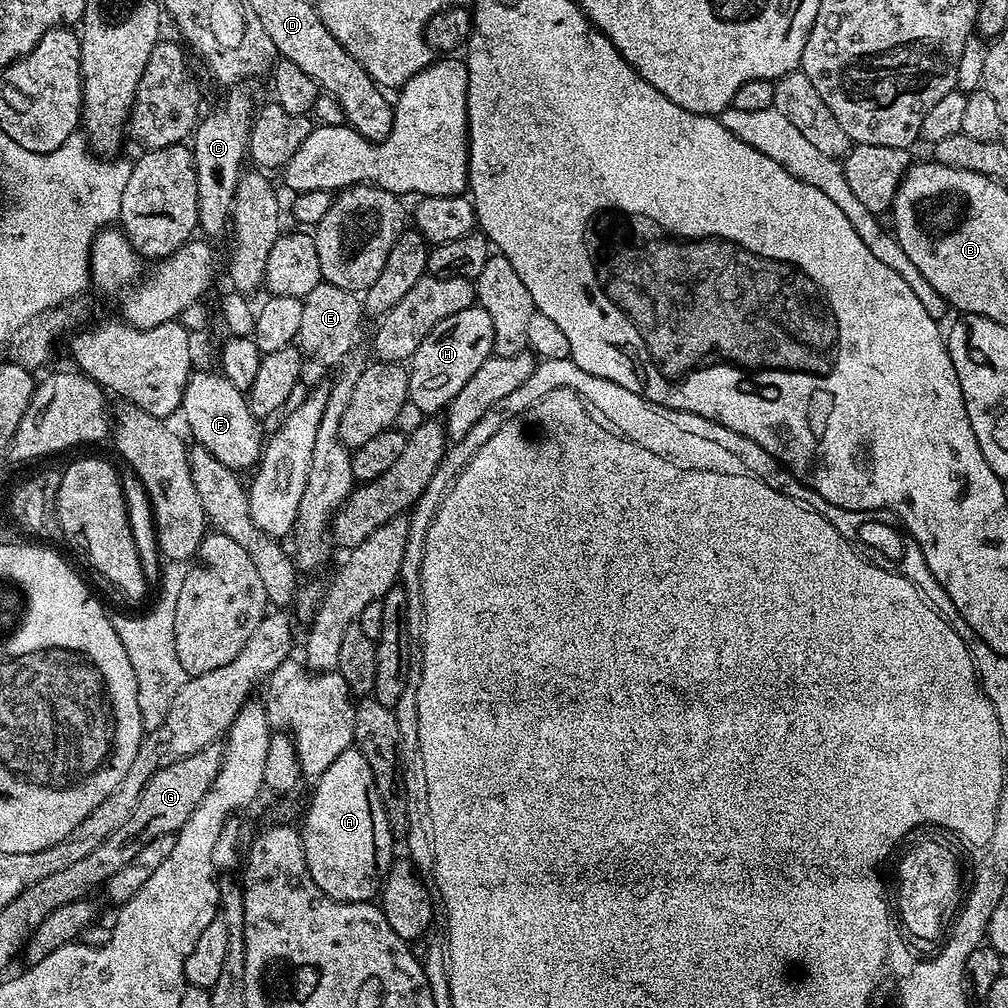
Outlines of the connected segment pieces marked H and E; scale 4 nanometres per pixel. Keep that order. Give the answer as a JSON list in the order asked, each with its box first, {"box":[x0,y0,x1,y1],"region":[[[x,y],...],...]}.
[{"box":[408,306,494,414],"region":[[[479,306],[458,310],[450,318],[442,318],[426,338],[422,346],[412,355],[408,368],[408,398],[411,407],[416,407],[420,414],[440,414],[447,409],[450,401],[456,397],[458,390],[470,382],[474,370],[482,366],[493,355],[494,325],[490,314]]]},{"box":[296,282,366,365],"region":[[[321,282],[318,286],[314,286],[314,290],[310,290],[310,294],[302,297],[304,305],[302,306],[302,323],[296,335],[296,344],[301,353],[309,361],[312,360],[316,364],[340,364],[343,365],[348,355],[352,352],[352,347],[360,340],[360,327],[366,321],[366,313],[361,297],[357,293],[350,290],[342,290],[342,286],[334,286]]]}]

